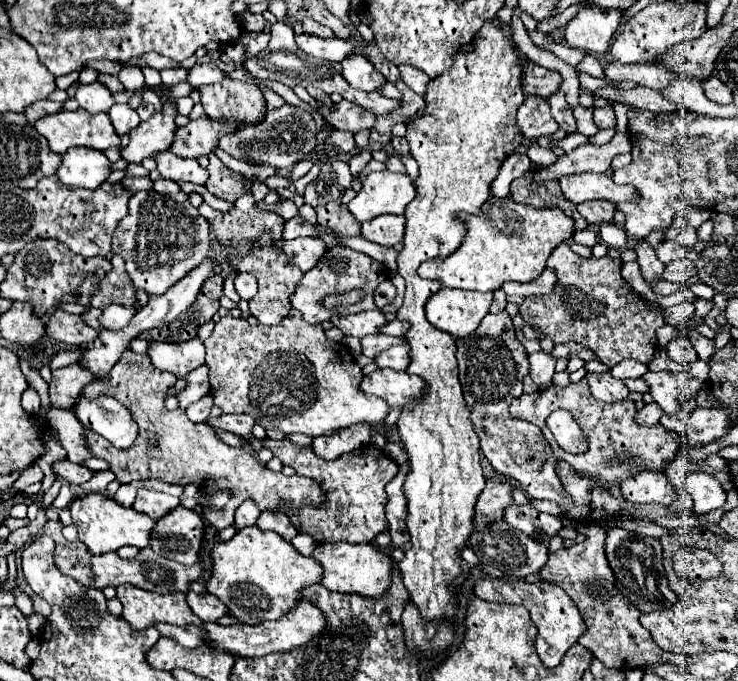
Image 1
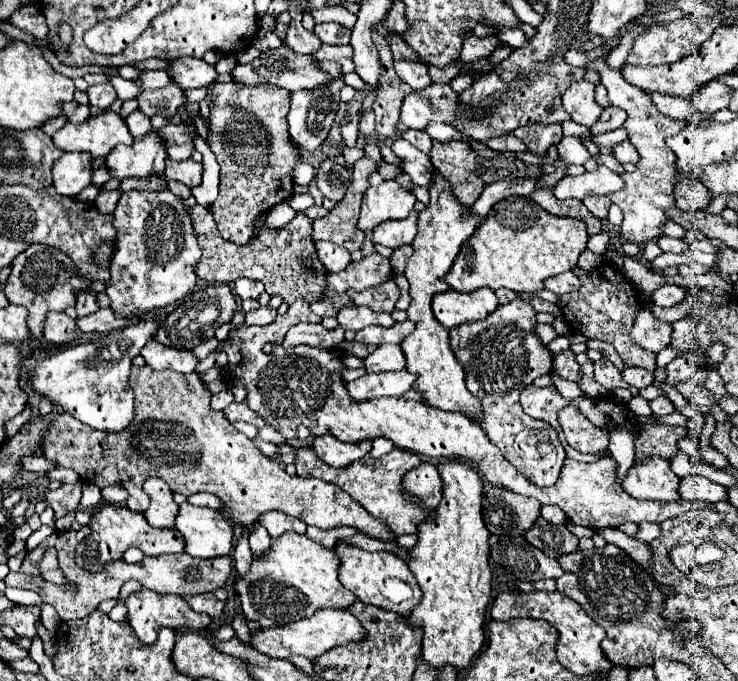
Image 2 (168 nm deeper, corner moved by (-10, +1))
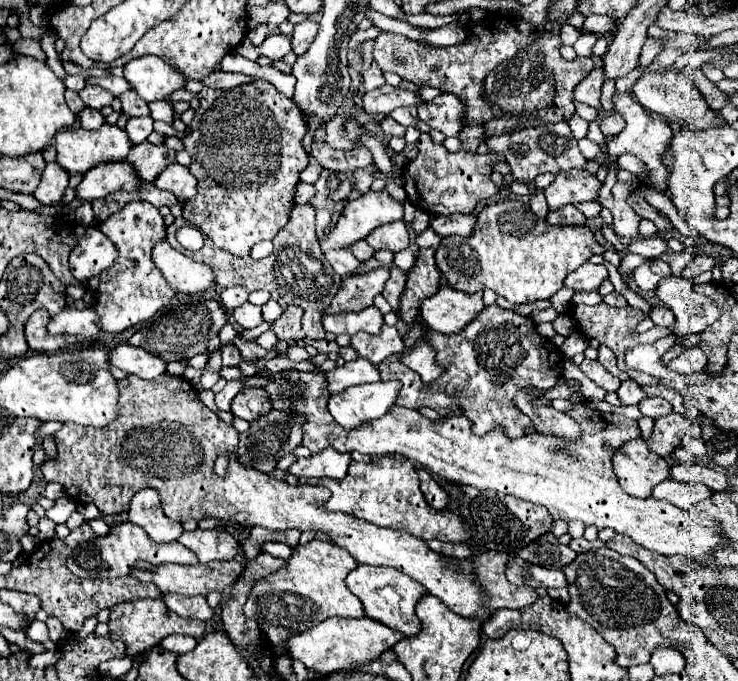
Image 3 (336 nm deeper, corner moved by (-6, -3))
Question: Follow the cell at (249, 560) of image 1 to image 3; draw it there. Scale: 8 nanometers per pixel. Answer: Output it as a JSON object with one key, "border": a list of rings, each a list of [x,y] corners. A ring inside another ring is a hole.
{"border":[[[311,540],[305,546],[299,544],[283,568],[253,584],[243,612],[249,620],[259,624],[273,646],[283,644],[289,636],[309,630],[331,616],[361,618],[365,616],[361,600],[345,586],[345,578],[353,568],[357,568],[357,560],[333,542]]]}

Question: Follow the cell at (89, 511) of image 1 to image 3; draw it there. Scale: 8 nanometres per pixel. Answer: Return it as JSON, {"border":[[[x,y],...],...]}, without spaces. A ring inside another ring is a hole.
{"border":[[[119,522],[113,524],[109,534],[97,536],[93,540],[83,542],[75,552],[69,554],[67,558],[67,568],[75,572],[79,578],[117,578],[117,576],[127,576],[133,570],[133,564],[137,560],[145,560],[153,566],[165,564],[165,562],[175,562],[175,564],[197,564],[195,554],[187,550],[179,542],[169,542],[169,544],[155,544],[143,528],[131,522]]]}

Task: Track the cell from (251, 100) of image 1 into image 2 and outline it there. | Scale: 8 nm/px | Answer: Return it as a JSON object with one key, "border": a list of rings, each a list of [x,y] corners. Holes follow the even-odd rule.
{"border":[[[213,84],[211,86],[211,116],[207,120],[207,146],[215,154],[221,166],[221,184],[219,196],[211,204],[211,216],[215,216],[215,224],[219,228],[221,238],[245,246],[255,236],[255,220],[273,208],[279,202],[285,202],[293,194],[293,178],[291,170],[301,158],[299,148],[291,144],[289,126],[287,126],[287,112],[289,102],[287,96],[291,94],[283,88],[275,88],[271,84],[257,84],[257,86],[243,86],[243,84]]]}

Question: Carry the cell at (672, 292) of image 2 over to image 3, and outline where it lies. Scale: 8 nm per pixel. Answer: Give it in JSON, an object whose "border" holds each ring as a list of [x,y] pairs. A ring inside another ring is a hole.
{"border":[[[651,306],[651,312],[649,312],[649,318],[657,324],[657,326],[663,326],[663,328],[671,328],[673,322],[675,322],[675,316],[673,312],[667,308],[667,306]]]}

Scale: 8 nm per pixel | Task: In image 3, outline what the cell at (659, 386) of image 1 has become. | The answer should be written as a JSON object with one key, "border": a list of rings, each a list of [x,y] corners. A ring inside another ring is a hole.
{"border":[[[693,346],[683,350],[677,358],[673,358],[667,364],[667,368],[671,368],[677,374],[695,374],[695,372],[701,372],[705,364],[707,364],[707,356],[699,346]]]}

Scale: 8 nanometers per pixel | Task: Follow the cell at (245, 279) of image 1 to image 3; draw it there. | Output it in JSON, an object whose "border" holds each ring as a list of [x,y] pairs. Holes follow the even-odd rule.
{"border":[[[233,286],[233,288],[227,288],[219,294],[219,302],[221,306],[227,310],[227,312],[233,312],[237,306],[245,304],[249,298],[249,290],[247,288],[241,288],[241,286]]]}

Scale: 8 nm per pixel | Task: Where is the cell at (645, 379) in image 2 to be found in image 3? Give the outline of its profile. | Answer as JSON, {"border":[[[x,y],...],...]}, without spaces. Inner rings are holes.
{"border":[[[625,380],[625,382],[621,384],[621,388],[617,390],[617,394],[619,394],[619,398],[621,398],[621,402],[623,402],[625,406],[629,406],[629,404],[639,404],[639,402],[645,398],[643,388],[641,388],[635,380]]]}

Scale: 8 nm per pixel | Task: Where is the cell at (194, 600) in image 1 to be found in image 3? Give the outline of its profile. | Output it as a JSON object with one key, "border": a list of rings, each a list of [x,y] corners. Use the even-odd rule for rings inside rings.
{"border":[[[167,594],[163,596],[163,602],[167,604],[169,610],[183,618],[197,618],[197,620],[209,620],[213,616],[211,606],[207,604],[205,596],[179,596],[179,594]]]}

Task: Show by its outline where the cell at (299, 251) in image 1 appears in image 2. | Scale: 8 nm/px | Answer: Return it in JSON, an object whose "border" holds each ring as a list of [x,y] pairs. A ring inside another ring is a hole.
{"border":[[[317,242],[315,246],[317,246],[319,260],[323,260],[329,272],[341,272],[351,264],[351,254],[345,248],[339,248],[337,244],[331,242]]]}

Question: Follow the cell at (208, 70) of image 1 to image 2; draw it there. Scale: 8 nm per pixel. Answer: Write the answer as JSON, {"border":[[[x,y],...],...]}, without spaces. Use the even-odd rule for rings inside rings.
{"border":[[[179,56],[175,60],[169,60],[165,70],[171,76],[171,80],[179,84],[183,90],[209,86],[217,78],[217,72],[213,66],[191,56]]]}

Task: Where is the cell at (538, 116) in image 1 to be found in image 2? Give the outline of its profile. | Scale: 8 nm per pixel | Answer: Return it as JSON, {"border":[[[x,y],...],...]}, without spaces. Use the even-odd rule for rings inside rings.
{"border":[[[529,124],[527,128],[517,128],[513,136],[519,138],[533,156],[543,156],[553,144],[559,144],[563,138],[561,124],[549,124],[549,126]]]}

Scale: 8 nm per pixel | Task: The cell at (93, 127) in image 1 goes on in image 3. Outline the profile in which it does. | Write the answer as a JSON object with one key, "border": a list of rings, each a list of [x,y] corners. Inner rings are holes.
{"border":[[[103,124],[97,130],[61,130],[55,136],[55,148],[57,148],[57,162],[67,168],[69,174],[85,174],[89,168],[93,168],[95,164],[101,162],[115,162],[115,160],[125,160],[127,152],[131,150],[131,140],[127,136],[125,130],[111,126],[111,124]]]}

